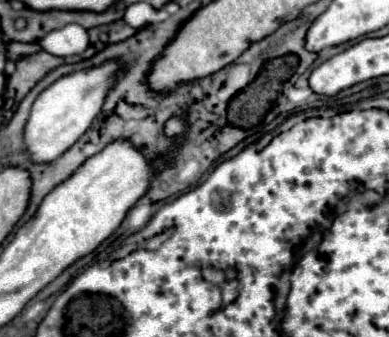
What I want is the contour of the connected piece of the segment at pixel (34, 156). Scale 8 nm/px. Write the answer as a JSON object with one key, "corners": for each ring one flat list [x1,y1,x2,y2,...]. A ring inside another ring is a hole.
{"corners":[[106,61,100,67,70,73,38,95,24,127,24,153,32,159,32,163,50,163,58,159,68,147,72,147,72,143,76,143,76,139,100,113,106,93,114,85,118,71,118,61]]}

